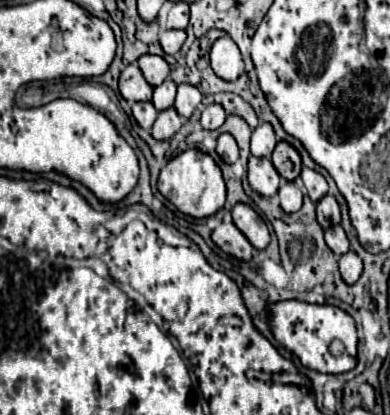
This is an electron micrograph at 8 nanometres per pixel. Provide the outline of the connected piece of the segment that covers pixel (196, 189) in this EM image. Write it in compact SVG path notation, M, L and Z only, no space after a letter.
M186 150L180 156L172 158L158 176L158 190L164 198L168 198L182 214L192 218L208 218L222 210L226 200L226 184L222 172L212 156L200 150Z

